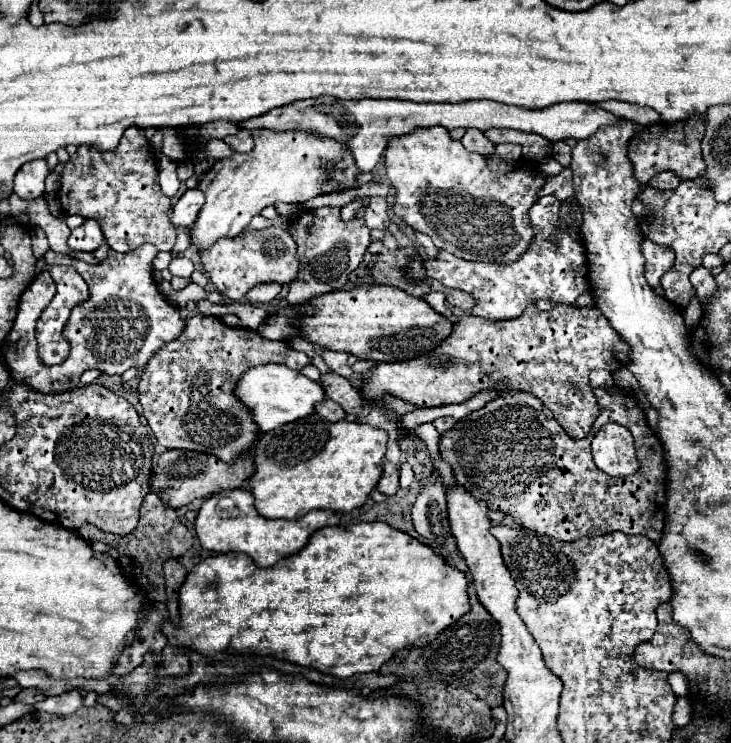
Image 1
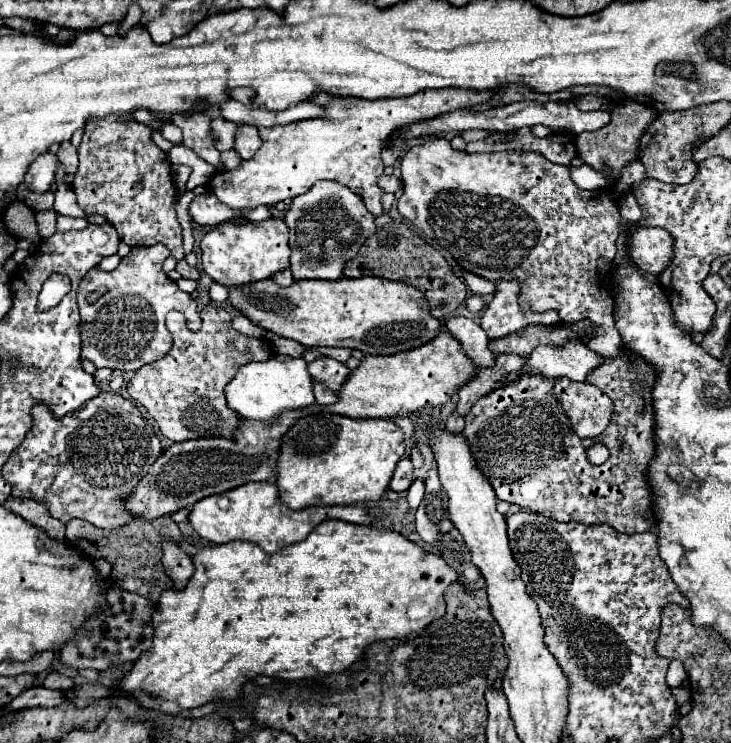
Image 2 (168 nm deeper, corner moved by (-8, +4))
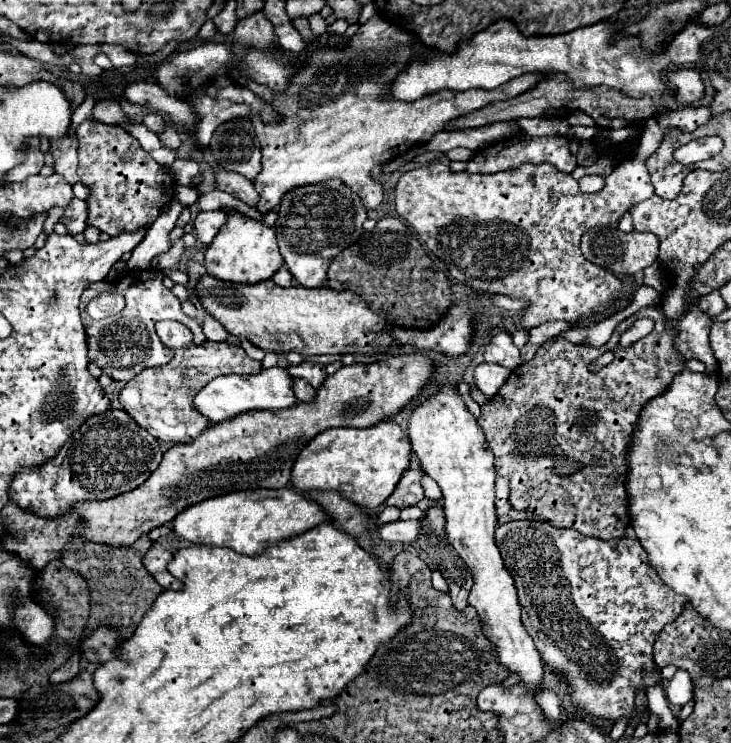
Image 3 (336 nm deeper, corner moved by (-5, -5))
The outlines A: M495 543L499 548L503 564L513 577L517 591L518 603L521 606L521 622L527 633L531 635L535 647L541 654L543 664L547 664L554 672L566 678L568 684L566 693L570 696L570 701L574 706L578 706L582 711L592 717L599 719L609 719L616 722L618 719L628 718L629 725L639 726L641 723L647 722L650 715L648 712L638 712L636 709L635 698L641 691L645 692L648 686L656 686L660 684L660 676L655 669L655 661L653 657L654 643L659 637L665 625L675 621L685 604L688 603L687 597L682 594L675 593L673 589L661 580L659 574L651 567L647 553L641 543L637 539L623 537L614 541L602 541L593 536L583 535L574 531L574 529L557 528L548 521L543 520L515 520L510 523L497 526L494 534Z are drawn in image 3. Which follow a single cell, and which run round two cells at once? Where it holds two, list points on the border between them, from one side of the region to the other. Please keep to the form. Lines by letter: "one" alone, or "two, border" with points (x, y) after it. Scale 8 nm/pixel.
A: one

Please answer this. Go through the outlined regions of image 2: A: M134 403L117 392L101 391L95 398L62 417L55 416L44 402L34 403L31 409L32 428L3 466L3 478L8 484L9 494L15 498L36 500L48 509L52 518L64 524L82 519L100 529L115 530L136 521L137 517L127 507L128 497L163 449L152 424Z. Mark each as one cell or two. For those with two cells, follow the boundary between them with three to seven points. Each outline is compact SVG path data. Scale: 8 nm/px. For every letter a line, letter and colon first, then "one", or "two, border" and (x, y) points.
A: one

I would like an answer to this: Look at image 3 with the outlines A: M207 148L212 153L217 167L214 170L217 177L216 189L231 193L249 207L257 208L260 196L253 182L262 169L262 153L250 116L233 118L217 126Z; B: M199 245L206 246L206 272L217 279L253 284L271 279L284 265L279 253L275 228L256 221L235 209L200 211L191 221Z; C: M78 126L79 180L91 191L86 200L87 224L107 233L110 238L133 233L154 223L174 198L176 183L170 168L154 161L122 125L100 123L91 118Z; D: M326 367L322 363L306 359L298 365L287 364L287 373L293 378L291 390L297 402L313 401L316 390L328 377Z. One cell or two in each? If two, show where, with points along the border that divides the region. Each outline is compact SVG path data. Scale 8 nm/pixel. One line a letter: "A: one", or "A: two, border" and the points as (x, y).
A: two, border (216, 168), (236, 172), (252, 182)
B: two, border (222, 209), (226, 214), (226, 219), (211, 242), (206, 246)
C: one
D: two, border (293, 378), (295, 376), (304, 378), (316, 389)

